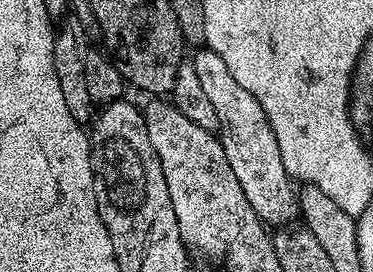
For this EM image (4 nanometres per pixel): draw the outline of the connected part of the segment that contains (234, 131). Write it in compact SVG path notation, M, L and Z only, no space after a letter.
M209 47L199 48L195 53L198 54L193 54L192 60L196 75L200 78L204 95L208 95L212 107L216 107L216 119L220 119L220 140L224 155L232 167L232 175L236 175L244 195L248 195L252 211L256 211L256 215L267 226L285 227L291 224L299 216L296 185L284 167L284 159L280 159L280 143L276 143L276 135L272 135L272 127L268 123L264 107L248 91L244 91L240 83L236 83L235 77L228 72L228 67L224 64L224 59L220 59L220 55L216 55Z

